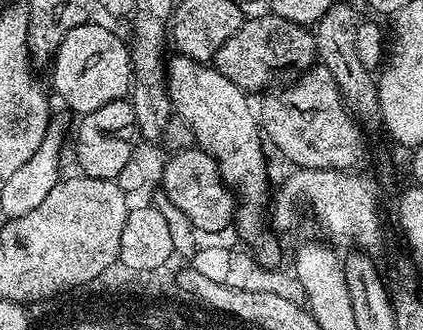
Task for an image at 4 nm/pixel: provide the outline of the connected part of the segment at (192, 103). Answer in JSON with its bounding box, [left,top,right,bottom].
[166,55,282,266]

